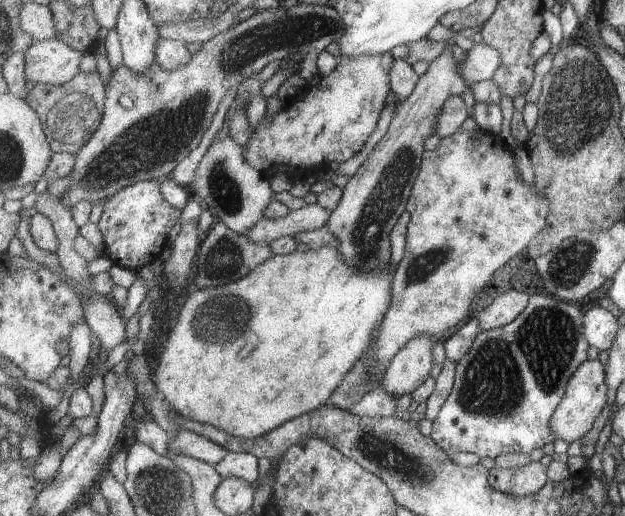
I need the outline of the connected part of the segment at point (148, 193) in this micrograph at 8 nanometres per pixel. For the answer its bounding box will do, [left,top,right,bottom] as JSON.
[98,178,182,272]

